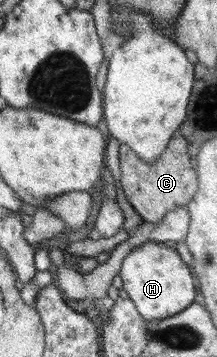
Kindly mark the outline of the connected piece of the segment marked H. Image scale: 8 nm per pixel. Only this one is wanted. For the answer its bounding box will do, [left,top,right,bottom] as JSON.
[119,241,197,321]

